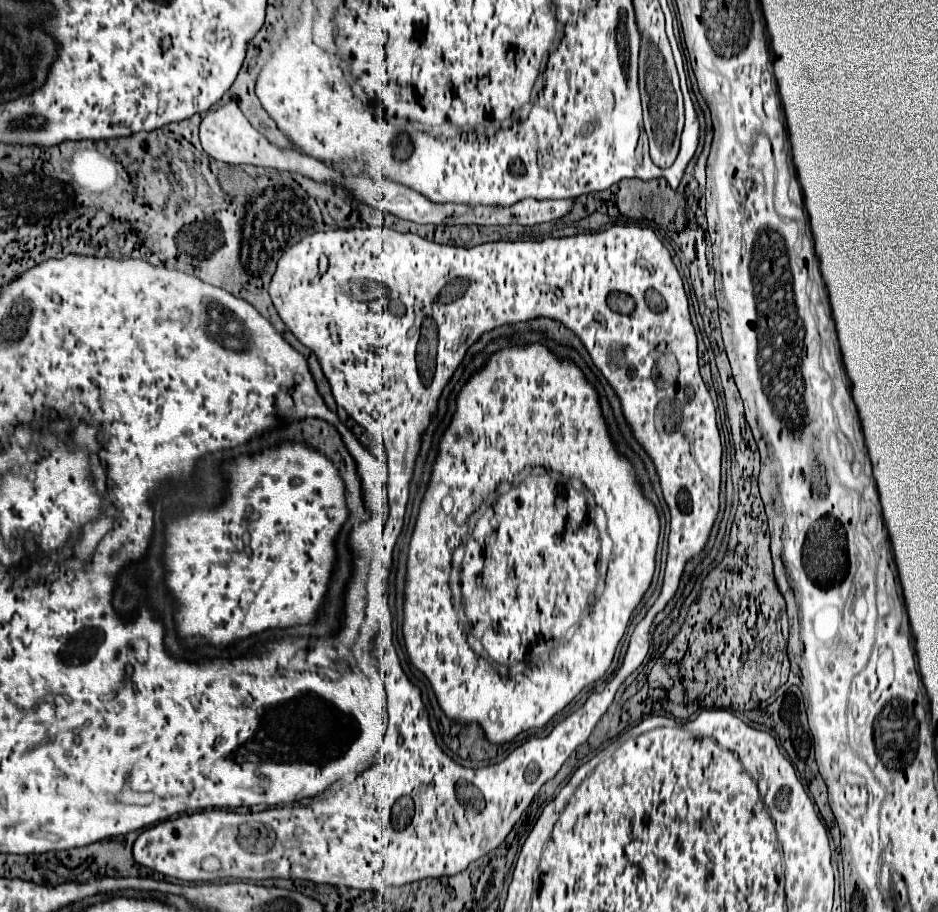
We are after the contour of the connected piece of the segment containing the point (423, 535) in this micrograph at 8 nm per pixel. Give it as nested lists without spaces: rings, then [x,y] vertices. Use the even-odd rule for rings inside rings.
[[[533,342],[533,344],[525,344],[525,346],[513,344],[513,346],[507,346],[507,348],[503,348],[503,350],[497,350],[495,354],[489,356],[487,364],[485,364],[481,370],[477,370],[475,374],[471,374],[471,378],[465,382],[465,386],[461,388],[461,392],[457,394],[457,400],[455,400],[455,402],[457,402],[457,408],[455,408],[455,414],[453,414],[449,426],[445,428],[445,432],[443,432],[443,436],[441,436],[441,440],[439,440],[439,454],[437,454],[437,458],[435,458],[435,462],[433,462],[431,480],[429,480],[429,484],[427,484],[427,488],[425,488],[425,496],[423,496],[423,500],[421,500],[419,514],[417,514],[417,520],[415,520],[415,528],[413,528],[411,542],[409,542],[409,558],[407,558],[405,597],[403,602],[403,634],[411,664],[413,664],[419,672],[423,672],[423,676],[429,680],[429,684],[431,684],[431,688],[433,688],[433,692],[435,692],[437,704],[439,704],[439,708],[443,710],[443,714],[445,714],[451,722],[455,722],[455,724],[459,724],[459,726],[479,724],[481,730],[483,730],[483,734],[485,734],[485,738],[487,738],[487,742],[491,742],[491,744],[505,744],[505,742],[513,740],[517,734],[521,734],[521,732],[527,732],[527,730],[531,730],[531,728],[541,728],[541,726],[545,726],[545,724],[547,724],[555,714],[559,714],[585,686],[595,684],[597,680],[601,680],[601,678],[605,676],[605,672],[609,670],[609,666],[611,666],[611,662],[613,662],[613,656],[615,656],[615,652],[617,652],[617,646],[619,646],[619,642],[621,642],[621,638],[623,638],[623,634],[625,634],[625,630],[627,630],[627,624],[631,622],[631,616],[633,616],[635,608],[641,604],[645,592],[649,590],[649,586],[651,586],[651,582],[653,582],[655,556],[657,556],[657,544],[659,544],[661,522],[659,522],[659,514],[657,514],[655,504],[645,496],[645,490],[643,490],[643,486],[641,486],[641,482],[639,482],[639,476],[637,476],[637,470],[635,470],[633,462],[617,450],[617,442],[611,438],[609,426],[607,426],[607,422],[605,422],[605,416],[601,414],[599,392],[595,390],[593,384],[589,384],[589,380],[585,378],[583,370],[581,370],[573,360],[557,356],[547,344],[543,344],[543,342]],[[525,466],[545,466],[545,468],[551,468],[551,472],[549,472],[549,470],[543,470],[541,474],[527,472],[527,478],[525,478],[525,480],[513,482],[515,476],[517,476],[517,472],[521,472],[521,468],[525,468]],[[564,476],[575,476],[575,478],[578,478],[580,482],[577,481],[577,486],[582,486],[583,492],[587,492],[588,489],[591,489],[592,495],[595,495],[595,502],[605,510],[605,514],[607,514],[607,528],[609,528],[609,554],[599,554],[599,550],[601,550],[599,530],[597,530],[595,522],[591,520],[591,512],[593,512],[593,510],[587,506],[585,494],[583,494],[583,492],[577,492],[577,490],[571,486],[569,478],[564,478]],[[501,480],[509,480],[509,482],[513,482],[513,484],[511,484],[511,488],[509,488],[505,494],[497,494],[493,504],[487,504],[483,516],[477,520],[477,524],[475,524],[475,528],[473,528],[473,534],[465,540],[465,558],[463,558],[463,562],[461,562],[461,576],[459,576],[459,584],[461,584],[461,610],[463,610],[463,614],[465,614],[465,618],[467,618],[467,624],[471,626],[471,634],[481,642],[481,646],[483,646],[484,650],[482,656],[475,656],[475,654],[471,652],[469,644],[467,644],[468,636],[464,631],[465,626],[457,618],[452,603],[450,587],[451,558],[453,548],[455,548],[457,544],[461,544],[461,540],[463,540],[467,516],[483,502],[485,494],[489,494],[491,490],[497,488],[497,484],[499,484]]]

